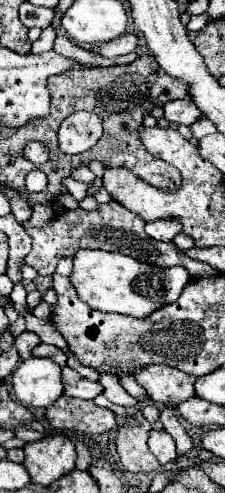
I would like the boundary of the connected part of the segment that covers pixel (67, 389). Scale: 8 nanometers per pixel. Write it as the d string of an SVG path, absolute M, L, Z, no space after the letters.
M68 365L62 369L62 385L64 385L64 395L80 397L80 399L94 399L104 391L100 383L92 383L84 379L80 373L76 373Z

